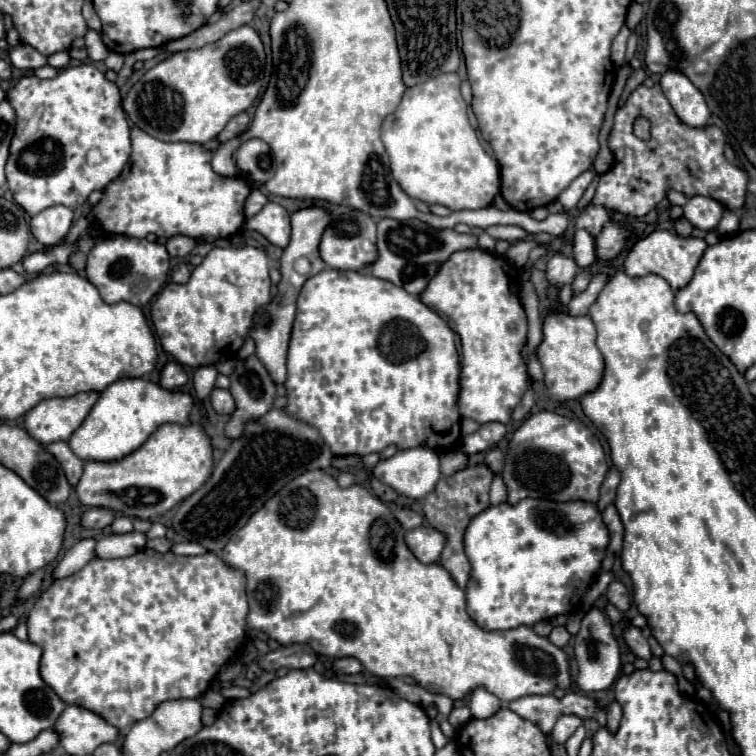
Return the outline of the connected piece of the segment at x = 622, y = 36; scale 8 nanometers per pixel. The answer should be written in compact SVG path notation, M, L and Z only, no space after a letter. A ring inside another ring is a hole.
M623 27L623 29L619 31L619 35L615 37L615 43L613 43L613 47L611 47L611 59L613 59L613 63L615 63L617 67L621 67L621 65L625 63L627 39L629 39L630 34L631 31L627 29L627 27Z

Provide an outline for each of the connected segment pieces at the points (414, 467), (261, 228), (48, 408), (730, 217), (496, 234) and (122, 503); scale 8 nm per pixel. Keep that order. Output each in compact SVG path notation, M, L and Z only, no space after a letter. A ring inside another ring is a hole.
M427 447L403 449L389 459L381 459L373 467L373 475L391 485L403 497L423 499L435 489L441 475L439 457Z
M267 203L257 215L247 217L243 229L253 229L261 233L269 243L285 249L291 239L291 221L285 207L277 203Z
M87 391L65 399L45 399L25 415L25 431L43 445L67 441L83 423L97 397L99 391Z
M723 207L723 209L725 211L723 211L723 217L721 217L719 225L717 225L717 231L721 235L735 235L735 233L739 233L739 217L737 217L737 213L727 209L727 207Z
M491 227L487 229L485 233L489 233L493 239L505 239L505 241L519 241L519 239L525 239L527 233L521 231L521 229L515 229L515 227Z
M161 425L139 449L119 461L85 461L75 493L83 505L105 507L125 517L153 519L197 491L211 475L213 453L199 425Z

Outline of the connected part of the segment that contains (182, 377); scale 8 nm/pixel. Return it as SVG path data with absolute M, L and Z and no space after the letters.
M169 361L163 369L161 369L161 387L165 389L177 389L181 385L185 385L187 381L187 373L183 369L183 365Z

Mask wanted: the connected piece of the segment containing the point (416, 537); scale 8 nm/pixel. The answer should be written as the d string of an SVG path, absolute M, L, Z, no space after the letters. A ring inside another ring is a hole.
M421 525L405 535L407 547L421 563L437 563L445 547L445 535L431 525Z

